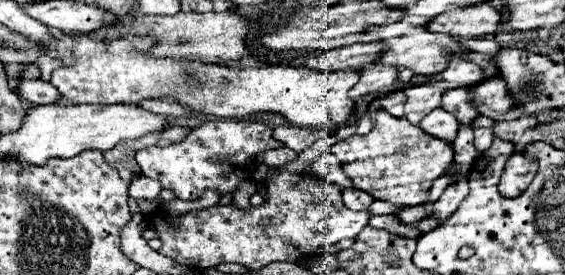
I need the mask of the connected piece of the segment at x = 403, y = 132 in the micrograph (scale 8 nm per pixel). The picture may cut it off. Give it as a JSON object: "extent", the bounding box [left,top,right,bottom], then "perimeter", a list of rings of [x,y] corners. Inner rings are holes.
{"extent":[330,108,454,206],"perimeter":[[[384,108],[376,110],[374,126],[366,136],[354,134],[346,140],[340,140],[330,148],[330,152],[336,154],[354,188],[368,192],[376,200],[388,200],[396,206],[416,206],[426,202],[430,184],[444,174],[454,158],[454,150],[448,142],[422,132],[404,118],[390,116]]]}

